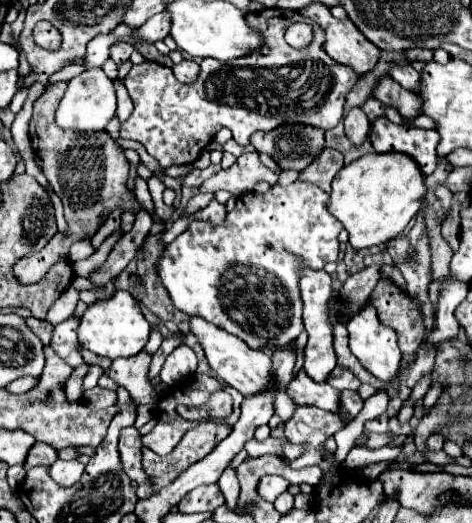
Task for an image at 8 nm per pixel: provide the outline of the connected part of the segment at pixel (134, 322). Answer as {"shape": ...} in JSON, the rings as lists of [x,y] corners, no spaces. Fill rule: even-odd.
{"shape":[[[115,291],[115,295],[107,301],[99,301],[91,307],[81,317],[81,325],[77,329],[79,333],[79,343],[83,349],[89,349],[95,355],[107,357],[107,359],[117,359],[117,357],[133,357],[139,351],[143,351],[145,343],[149,341],[151,325],[139,311],[137,299],[127,293],[127,291]]]}

